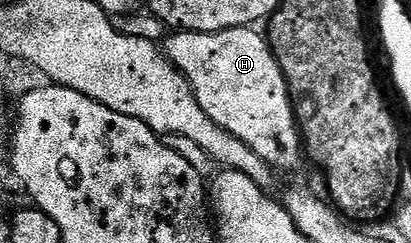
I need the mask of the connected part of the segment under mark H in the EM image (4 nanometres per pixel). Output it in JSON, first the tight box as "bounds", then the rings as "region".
{"bounds":[163,27,303,172],"region":[[[252,27],[228,28],[222,32],[183,32],[174,31],[164,41],[163,48],[169,60],[189,79],[191,90],[203,106],[207,118],[223,130],[227,130],[240,140],[246,149],[250,148],[259,159],[273,168],[293,172],[303,160],[303,141],[293,115],[293,104],[289,101],[289,88],[281,73],[279,62],[269,48],[269,41]]]}

